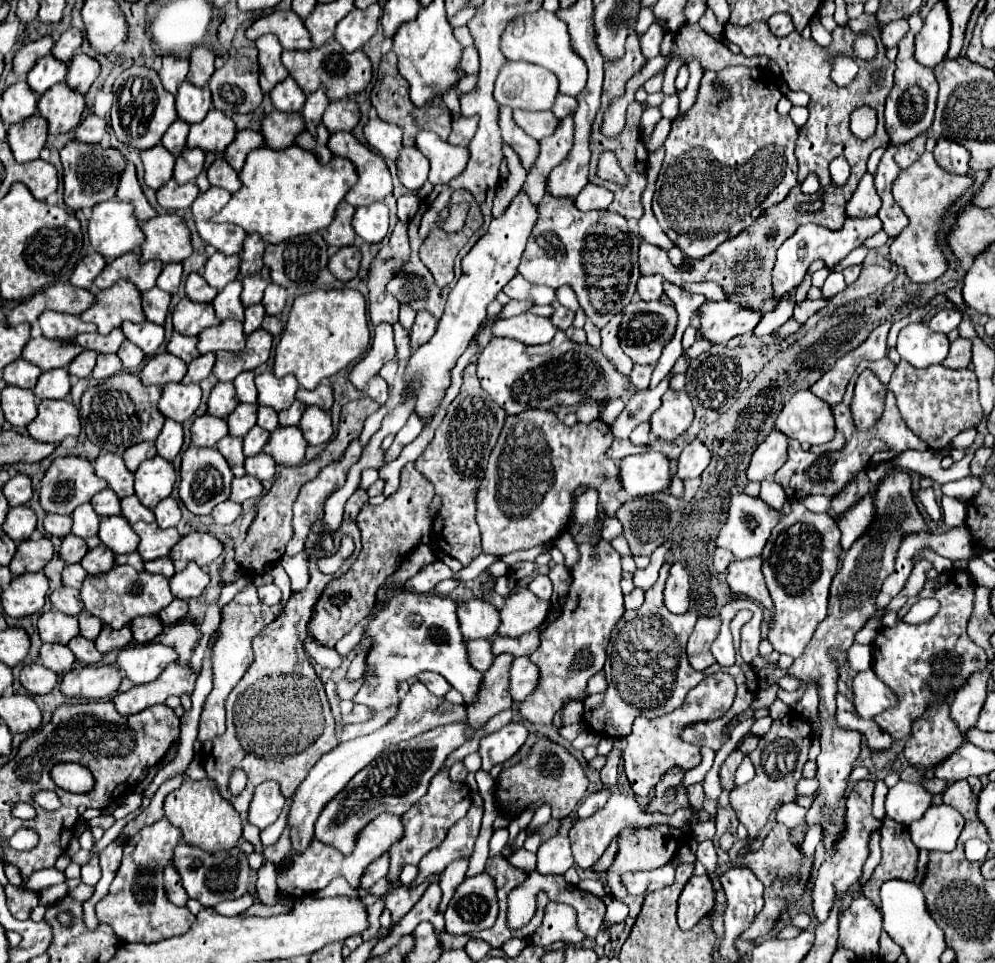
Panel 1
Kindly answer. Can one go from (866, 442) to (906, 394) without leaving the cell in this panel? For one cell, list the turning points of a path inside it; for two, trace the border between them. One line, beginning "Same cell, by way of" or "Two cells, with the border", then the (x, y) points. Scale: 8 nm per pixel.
Two cells, with the border (888, 389), (895, 394), (897, 407), (907, 427), (926, 443), (929, 450)

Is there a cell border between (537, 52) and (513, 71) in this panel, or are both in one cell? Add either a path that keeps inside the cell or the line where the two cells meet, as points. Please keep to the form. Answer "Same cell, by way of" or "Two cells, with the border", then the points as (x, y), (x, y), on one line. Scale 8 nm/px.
Two cells, with the border (508, 60), (534, 63), (552, 71), (559, 80), (558, 90), (560, 94)

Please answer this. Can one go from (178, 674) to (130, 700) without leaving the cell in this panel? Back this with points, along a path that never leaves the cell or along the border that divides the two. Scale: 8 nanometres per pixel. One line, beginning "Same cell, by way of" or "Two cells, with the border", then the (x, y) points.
Same cell, by way of (153, 691)

